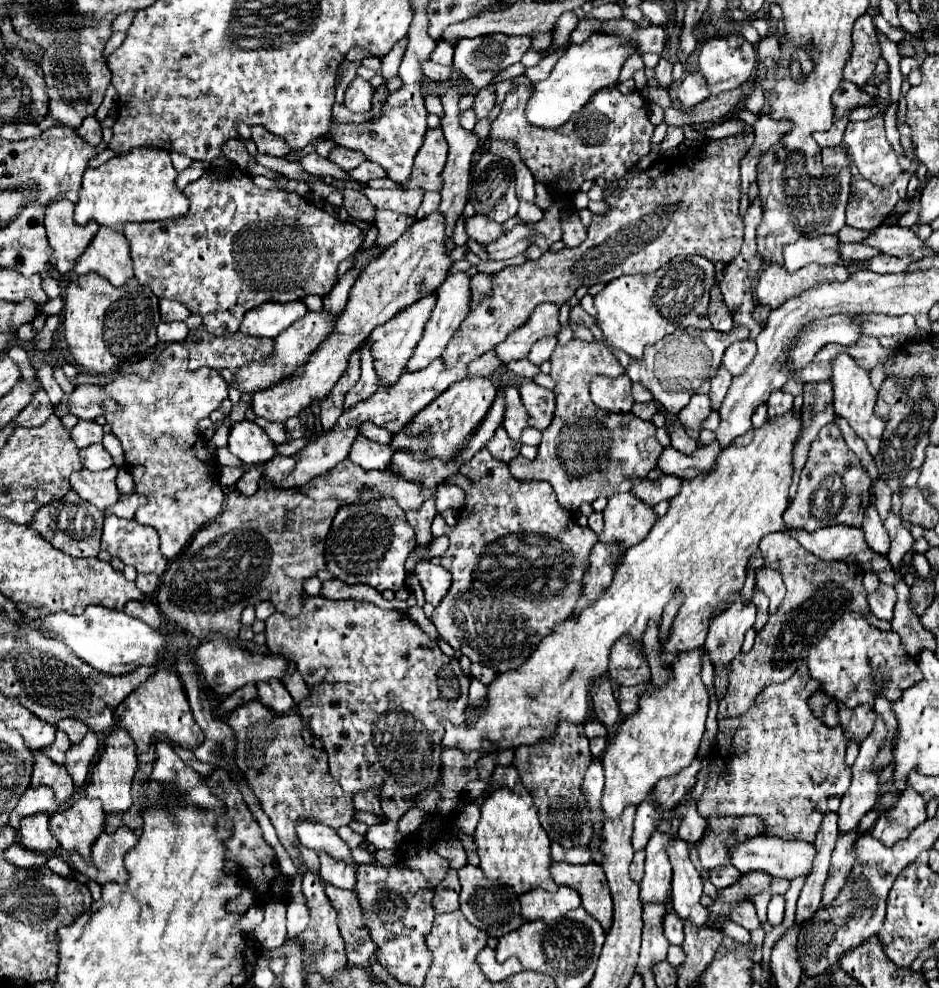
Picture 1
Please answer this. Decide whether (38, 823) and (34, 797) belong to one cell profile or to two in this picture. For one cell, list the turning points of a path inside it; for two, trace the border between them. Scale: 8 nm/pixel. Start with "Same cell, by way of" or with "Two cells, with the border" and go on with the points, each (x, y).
Two cells, with the border (17, 831), (19, 831), (20, 828), (20, 821), (23, 818), (25, 818), (25, 816), (30, 816), (36, 814), (37, 812), (48, 812), (50, 815)

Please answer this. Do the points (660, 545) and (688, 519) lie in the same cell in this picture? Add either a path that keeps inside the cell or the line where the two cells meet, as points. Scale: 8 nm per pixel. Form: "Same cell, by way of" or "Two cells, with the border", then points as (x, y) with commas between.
Same cell, by way of (675, 534)

